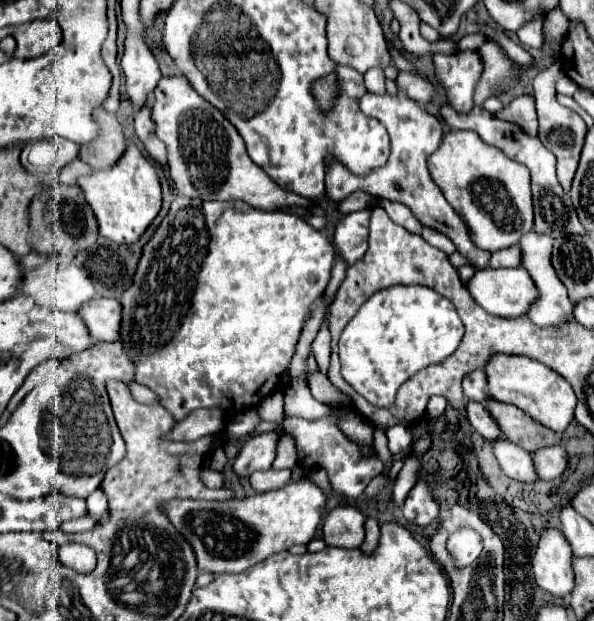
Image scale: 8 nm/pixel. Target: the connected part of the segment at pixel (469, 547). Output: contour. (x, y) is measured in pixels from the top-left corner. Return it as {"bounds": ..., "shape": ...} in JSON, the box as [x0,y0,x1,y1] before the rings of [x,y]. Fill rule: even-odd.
{"bounds":[448,528,482,568],"shape":[[[460,528],[448,538],[448,552],[458,568],[466,568],[482,552],[482,538],[472,528]]]}

